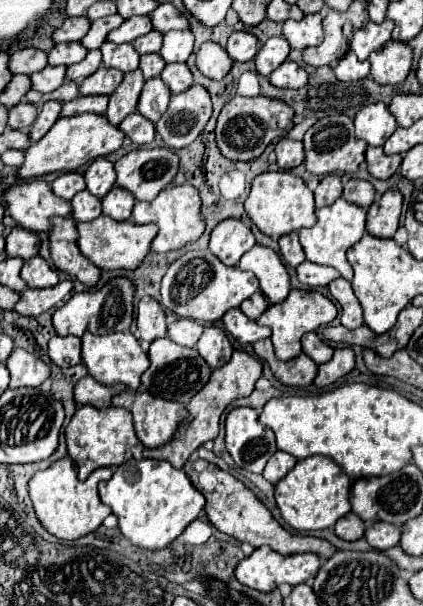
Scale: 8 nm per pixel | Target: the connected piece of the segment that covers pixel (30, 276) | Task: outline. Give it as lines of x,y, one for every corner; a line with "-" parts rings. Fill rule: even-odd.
32,257
32,259
24,261
24,267
22,267
20,275
26,281
26,285
32,287
32,289
52,287
60,281
58,271
50,263
46,263
42,257

